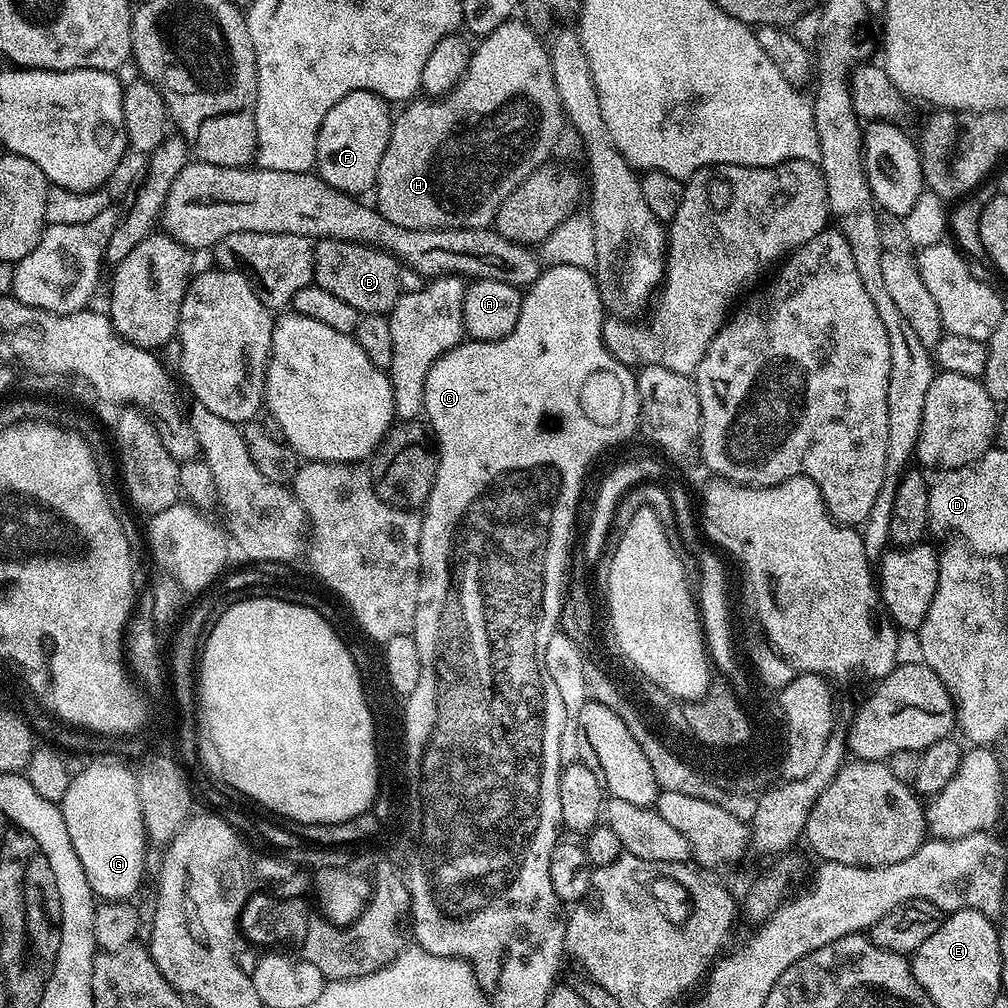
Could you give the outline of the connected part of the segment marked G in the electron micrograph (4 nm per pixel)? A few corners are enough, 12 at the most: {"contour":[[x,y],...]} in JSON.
{"contour":[[136,772],[73,775],[60,813],[93,897],[131,901],[146,833]]}

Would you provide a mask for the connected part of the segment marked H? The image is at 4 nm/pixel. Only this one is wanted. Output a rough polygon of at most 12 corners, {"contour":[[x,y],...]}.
{"contour":[[519,18],[393,119],[375,207],[489,227],[566,128]]}

